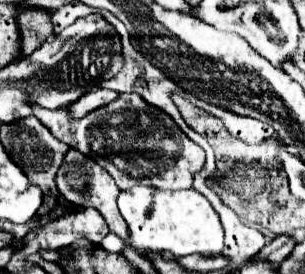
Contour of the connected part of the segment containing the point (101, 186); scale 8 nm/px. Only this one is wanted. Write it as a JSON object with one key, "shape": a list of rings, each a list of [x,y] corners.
{"shape":[[[70,149],[64,157],[64,163],[56,175],[56,185],[58,185],[58,191],[64,195],[64,199],[68,199],[70,203],[74,205],[80,205],[80,207],[94,207],[102,213],[102,217],[106,219],[108,227],[112,233],[116,233],[120,239],[128,241],[130,239],[130,231],[128,231],[128,225],[124,223],[118,207],[116,207],[116,197],[120,193],[120,189],[116,187],[114,179],[110,177],[110,173],[100,167],[94,159],[88,159],[86,155],[82,155],[80,151],[76,149]]]}

